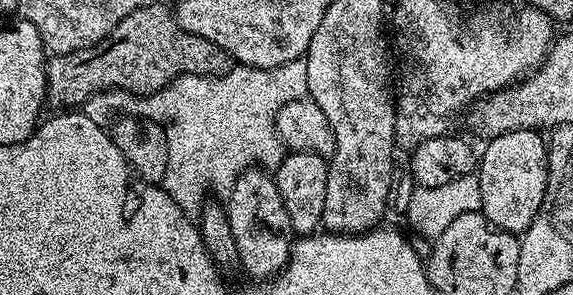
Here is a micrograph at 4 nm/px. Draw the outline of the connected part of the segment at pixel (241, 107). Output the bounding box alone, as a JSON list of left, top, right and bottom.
[97,58,307,213]

